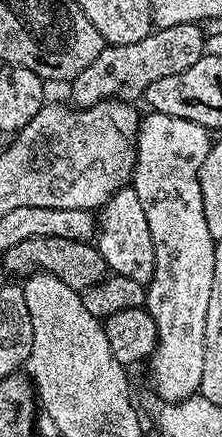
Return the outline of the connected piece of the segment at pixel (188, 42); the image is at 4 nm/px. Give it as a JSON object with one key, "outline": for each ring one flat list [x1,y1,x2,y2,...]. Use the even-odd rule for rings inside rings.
{"outline":[[186,20,182,24,153,29,146,40,137,40,134,44,105,45,104,50,98,52,98,57,89,66,82,68,76,78,71,79,71,105,79,108,109,100,132,104,143,99,150,84,163,80,166,76,186,72,186,68,191,68,204,58,206,30,203,29,203,25]]}

